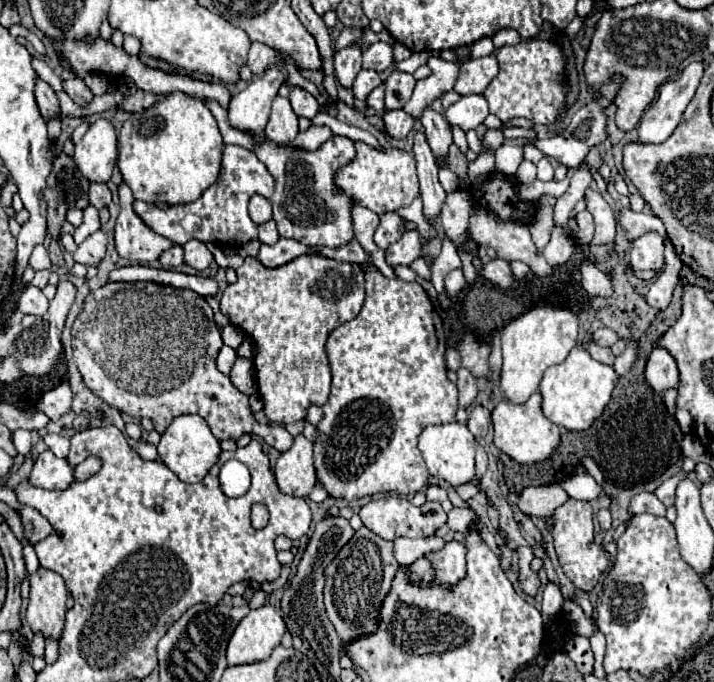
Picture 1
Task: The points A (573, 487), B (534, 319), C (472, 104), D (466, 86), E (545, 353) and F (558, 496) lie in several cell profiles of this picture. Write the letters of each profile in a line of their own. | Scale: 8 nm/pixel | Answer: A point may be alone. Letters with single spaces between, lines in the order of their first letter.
A
B E
C
D
F

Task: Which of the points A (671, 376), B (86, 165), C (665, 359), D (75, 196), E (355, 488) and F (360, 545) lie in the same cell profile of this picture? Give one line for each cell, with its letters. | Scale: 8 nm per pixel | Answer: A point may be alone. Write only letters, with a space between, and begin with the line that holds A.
A C
B
D
E
F

